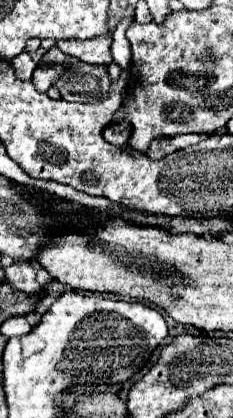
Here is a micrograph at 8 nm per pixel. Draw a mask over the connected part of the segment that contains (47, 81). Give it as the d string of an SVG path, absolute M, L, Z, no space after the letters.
M46 64L46 66L38 66L38 70L34 72L34 78L32 78L32 82L34 82L34 86L38 88L38 90L48 90L60 76L62 76L62 72L64 72L64 66L60 64Z

